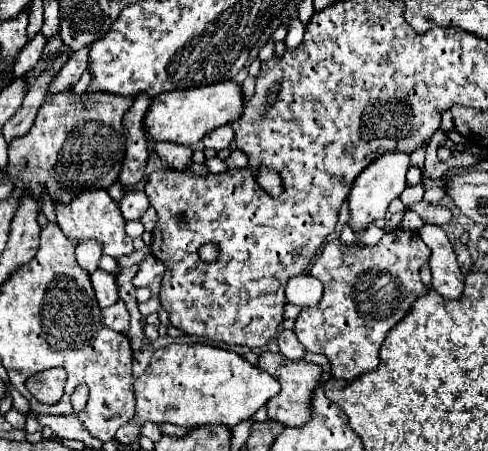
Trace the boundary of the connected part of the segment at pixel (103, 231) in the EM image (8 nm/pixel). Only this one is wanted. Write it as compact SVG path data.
M101 188L85 190L79 196L75 196L69 204L57 202L55 212L57 212L57 224L73 242L77 242L79 238L95 238L103 242L103 254L109 256L125 256L133 252L133 240L125 232L125 218L119 210L119 204L109 196L107 190Z

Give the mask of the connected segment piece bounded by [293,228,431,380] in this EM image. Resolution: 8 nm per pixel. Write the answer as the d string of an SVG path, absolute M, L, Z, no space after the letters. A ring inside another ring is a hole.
M395 228L379 244L343 244L331 240L311 266L311 276L323 284L323 298L317 306L303 308L293 332L299 342L317 354L325 354L333 364L335 378L357 378L373 372L379 364L379 346L387 332L403 320L411 304L427 294L419 270L429 260L429 246L413 230Z

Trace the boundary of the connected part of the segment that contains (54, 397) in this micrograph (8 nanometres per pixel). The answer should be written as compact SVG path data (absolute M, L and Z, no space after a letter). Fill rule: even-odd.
M49 368L29 378L27 390L43 402L59 402L65 388L65 380L67 380L67 372L63 368Z

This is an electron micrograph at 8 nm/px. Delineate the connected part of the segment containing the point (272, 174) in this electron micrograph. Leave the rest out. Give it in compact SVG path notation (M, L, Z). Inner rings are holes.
M261 166L257 170L257 183L269 194L281 194L283 190L283 183L279 173L265 166Z

